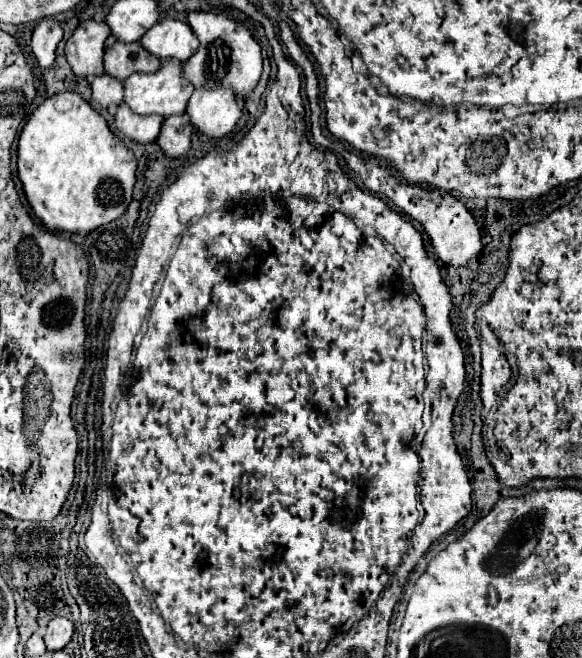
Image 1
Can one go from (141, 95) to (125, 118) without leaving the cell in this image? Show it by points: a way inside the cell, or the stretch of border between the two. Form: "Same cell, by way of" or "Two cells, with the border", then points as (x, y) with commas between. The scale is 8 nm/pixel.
Two cells, with the border (123, 103), (126, 103), (130, 107), (130, 110), (132, 110), (132, 112), (135, 112), (140, 116), (158, 115), (161, 116), (163, 119)

